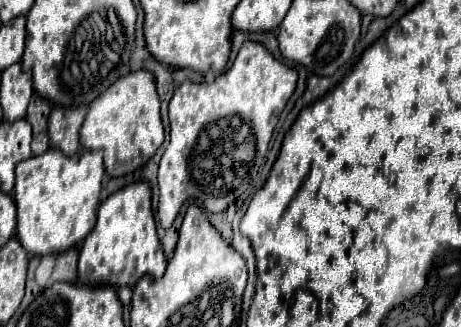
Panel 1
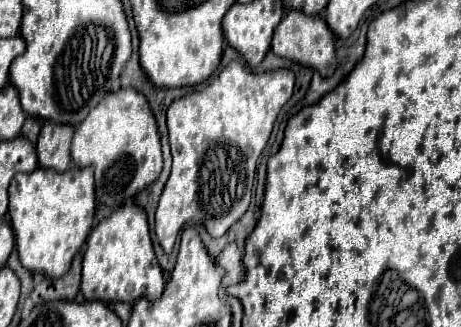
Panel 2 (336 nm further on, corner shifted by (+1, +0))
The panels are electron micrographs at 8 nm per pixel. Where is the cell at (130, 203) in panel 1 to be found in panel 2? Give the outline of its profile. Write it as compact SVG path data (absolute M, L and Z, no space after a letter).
M125 204L101 220L89 234L83 254L81 292L87 300L135 302L137 298L159 298L165 278L159 268L149 236L147 214L137 204Z

